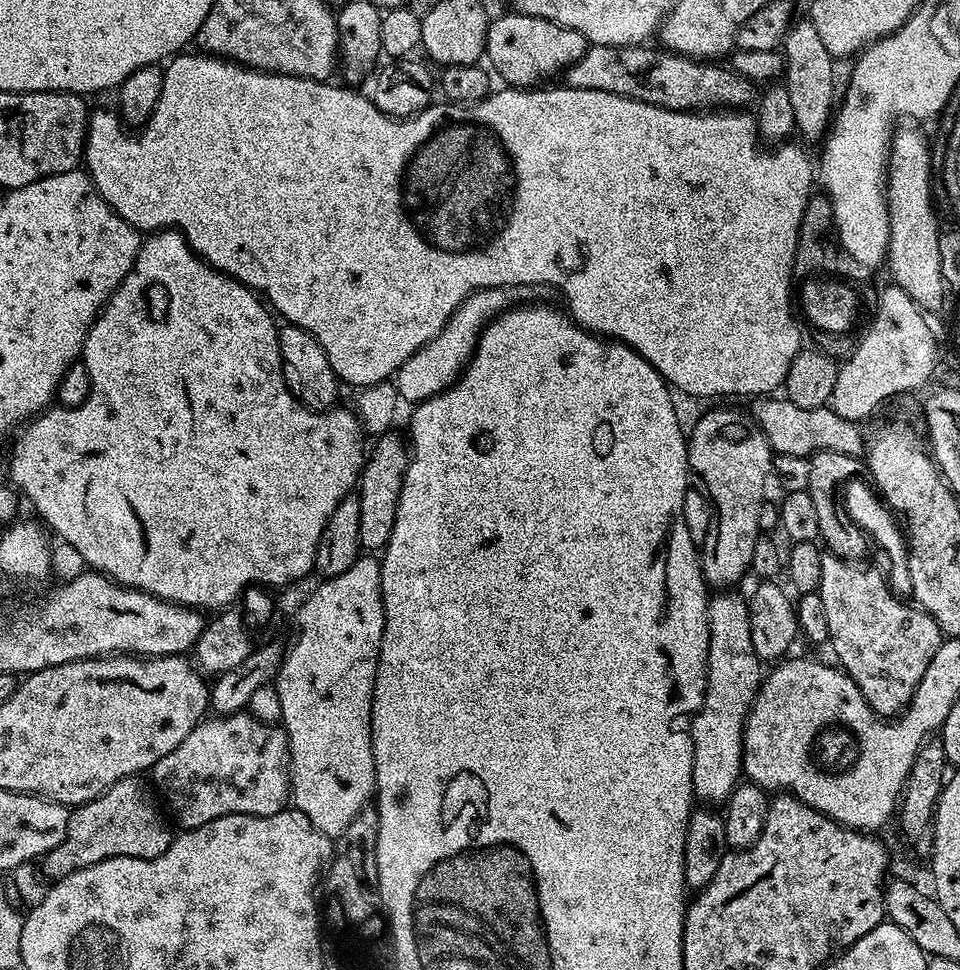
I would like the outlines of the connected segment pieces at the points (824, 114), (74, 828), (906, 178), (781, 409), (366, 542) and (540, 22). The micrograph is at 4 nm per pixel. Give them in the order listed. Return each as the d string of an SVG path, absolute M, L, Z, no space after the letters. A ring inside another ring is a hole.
M808 18L797 19L788 29L788 33L784 35L782 53L782 83L790 94L790 106L794 106L795 131L801 132L808 140L819 141L830 127L830 121L834 116L834 101L838 96L836 80L832 77L834 57L826 50L826 46L822 46L822 38Z
M138 776L120 779L90 803L79 805L68 817L67 838L52 852L41 857L41 875L55 882L74 870L97 864L108 857L138 857L152 860L160 857L172 844L172 832L164 828L156 808L156 798L148 794Z
M908 126L895 133L892 147L888 153L888 217L890 218L890 238L886 268L892 271L895 287L906 290L910 298L920 305L925 313L933 314L944 304L944 252L940 249L940 220L936 217L936 208L932 205L932 172L934 165L929 141L919 132L919 127Z
M760 398L755 401L756 404L750 409L750 415L756 421L756 425L766 434L768 444L776 454L794 454L795 456L811 457L815 452L837 452L838 454L850 454L859 457L866 448L866 436L860 433L860 428L855 424L855 419L847 420L844 416L839 416L836 412L831 412L831 407L823 406L816 409L802 409L796 406L794 402L787 398L772 400L776 398Z
M389 430L379 437L373 448L371 445L370 455L365 459L364 469L360 471L358 538L361 549L372 554L379 553L388 545L388 539L394 530L394 522L398 514L398 498L402 494L402 482L408 469L410 455L409 445L406 443L405 437L401 436L396 433L396 430Z
M508 14L497 20L495 17L488 25L486 60L489 60L491 71L504 79L505 85L531 89L548 82L543 80L551 76L559 77L564 69L584 56L589 46L587 38L566 26L538 17Z

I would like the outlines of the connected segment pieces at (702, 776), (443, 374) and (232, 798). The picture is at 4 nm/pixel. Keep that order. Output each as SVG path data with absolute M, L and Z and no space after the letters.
M724 590L719 594L713 595L708 602L708 681L704 691L704 701L702 706L696 711L696 715L691 717L690 731L692 733L692 794L697 801L703 802L708 806L723 805L732 789L742 780L742 769L744 766L744 724L748 721L748 711L752 708L752 703L756 700L756 695L760 693L762 683L762 661L754 650L754 638L750 638L750 614L748 613L748 600L740 597L736 590Z
M484 288L481 292L473 292L457 306L454 314L446 322L446 326L432 339L426 342L396 371L394 383L400 391L401 401L415 406L422 400L428 400L440 392L445 392L460 379L465 366L472 358L480 334L490 321L496 319L509 307L509 293L502 288Z
M247 711L211 718L196 724L179 746L150 770L159 799L162 804L164 799L179 827L197 828L226 814L269 816L285 811L292 759L283 727L262 722Z

